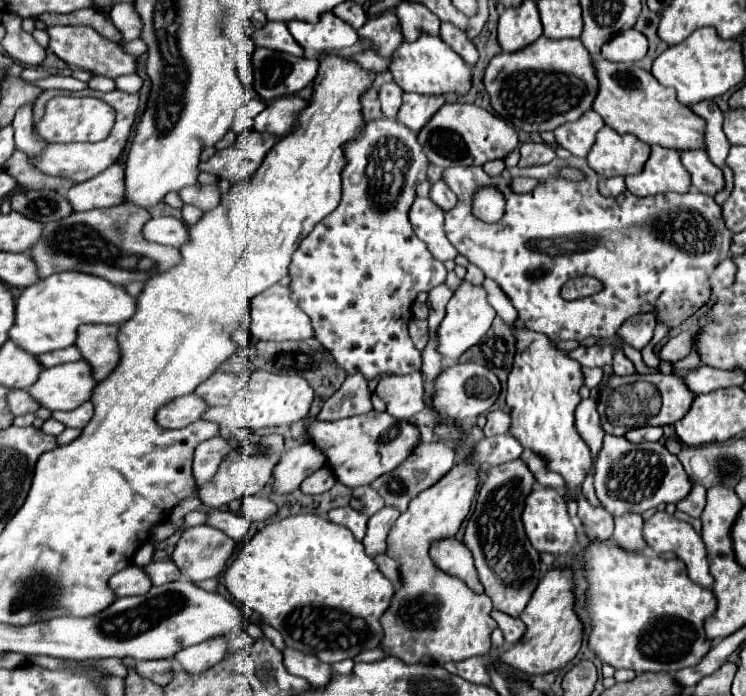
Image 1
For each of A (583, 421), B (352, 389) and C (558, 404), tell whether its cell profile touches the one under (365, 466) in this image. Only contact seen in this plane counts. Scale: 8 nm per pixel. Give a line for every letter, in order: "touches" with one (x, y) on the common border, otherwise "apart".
A: apart
B: touches (343, 418)
C: apart

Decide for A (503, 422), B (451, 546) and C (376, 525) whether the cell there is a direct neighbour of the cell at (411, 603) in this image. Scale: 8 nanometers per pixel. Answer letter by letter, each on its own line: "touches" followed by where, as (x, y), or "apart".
A: touches (496, 434)
B: touches (448, 572)
C: touches (389, 533)

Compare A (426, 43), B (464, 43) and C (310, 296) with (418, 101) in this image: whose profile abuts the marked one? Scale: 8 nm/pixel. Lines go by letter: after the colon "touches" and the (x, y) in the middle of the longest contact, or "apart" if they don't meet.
A: touches (426, 94)
B: apart
C: touches (406, 126)

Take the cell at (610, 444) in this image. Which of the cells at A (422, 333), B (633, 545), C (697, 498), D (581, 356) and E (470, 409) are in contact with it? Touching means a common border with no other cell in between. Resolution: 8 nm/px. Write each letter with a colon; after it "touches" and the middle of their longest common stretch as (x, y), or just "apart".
A: apart
B: touches (627, 514)
C: touches (686, 496)
D: apart
E: apart

